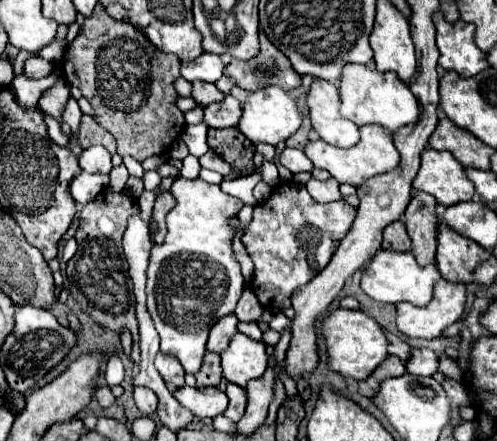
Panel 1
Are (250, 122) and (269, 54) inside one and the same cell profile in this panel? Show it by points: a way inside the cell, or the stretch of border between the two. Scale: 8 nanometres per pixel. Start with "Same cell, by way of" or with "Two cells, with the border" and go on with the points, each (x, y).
Two cells, with the border (251, 93), (257, 92), (259, 91), (259, 89), (265, 87), (272, 87), (273, 85), (283, 88), (285, 91), (289, 91), (292, 93)

